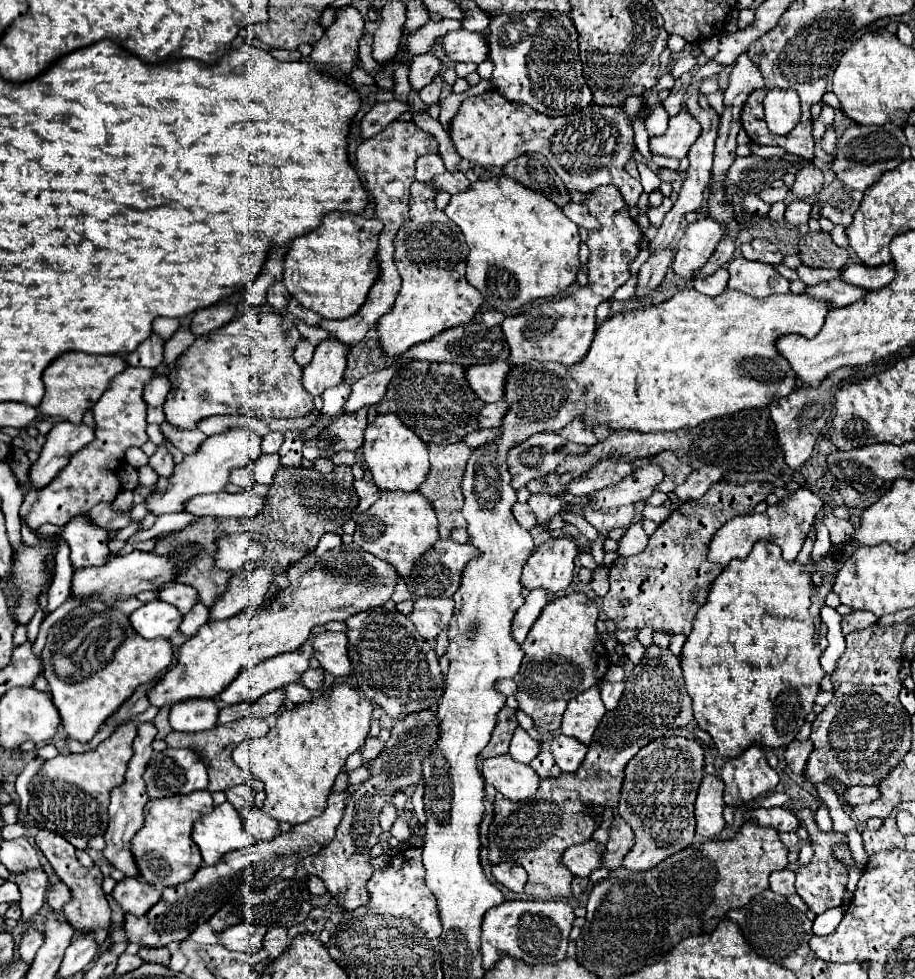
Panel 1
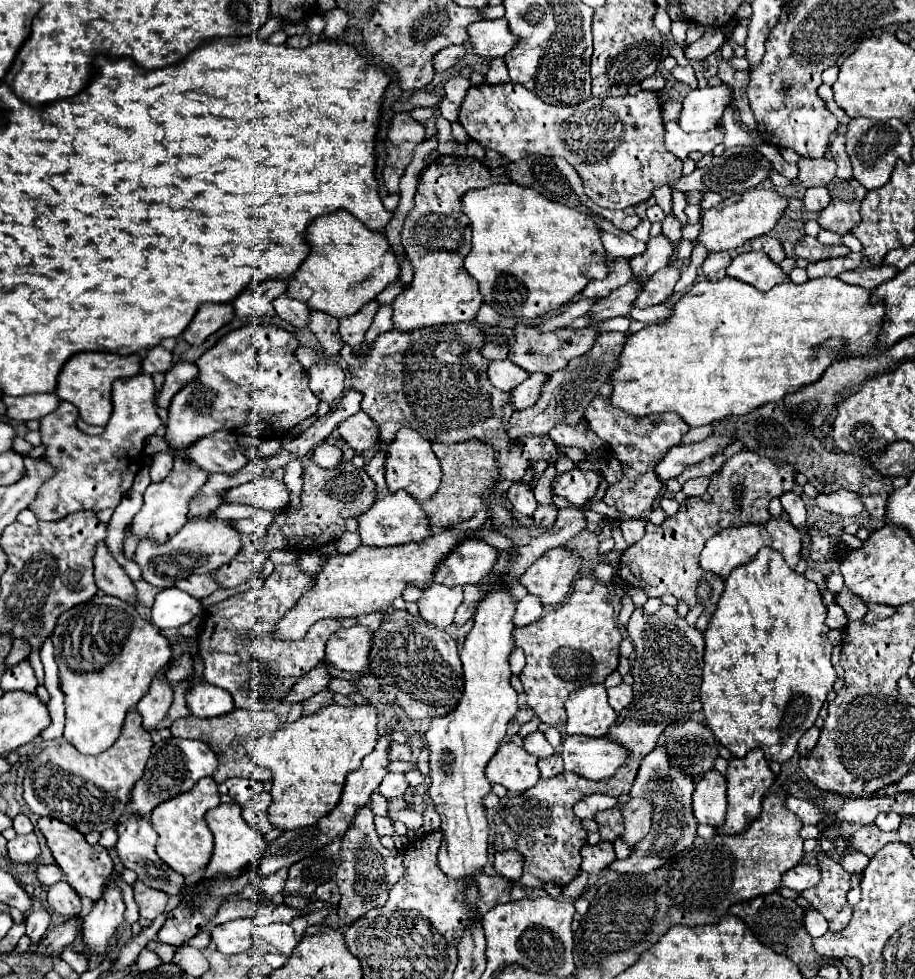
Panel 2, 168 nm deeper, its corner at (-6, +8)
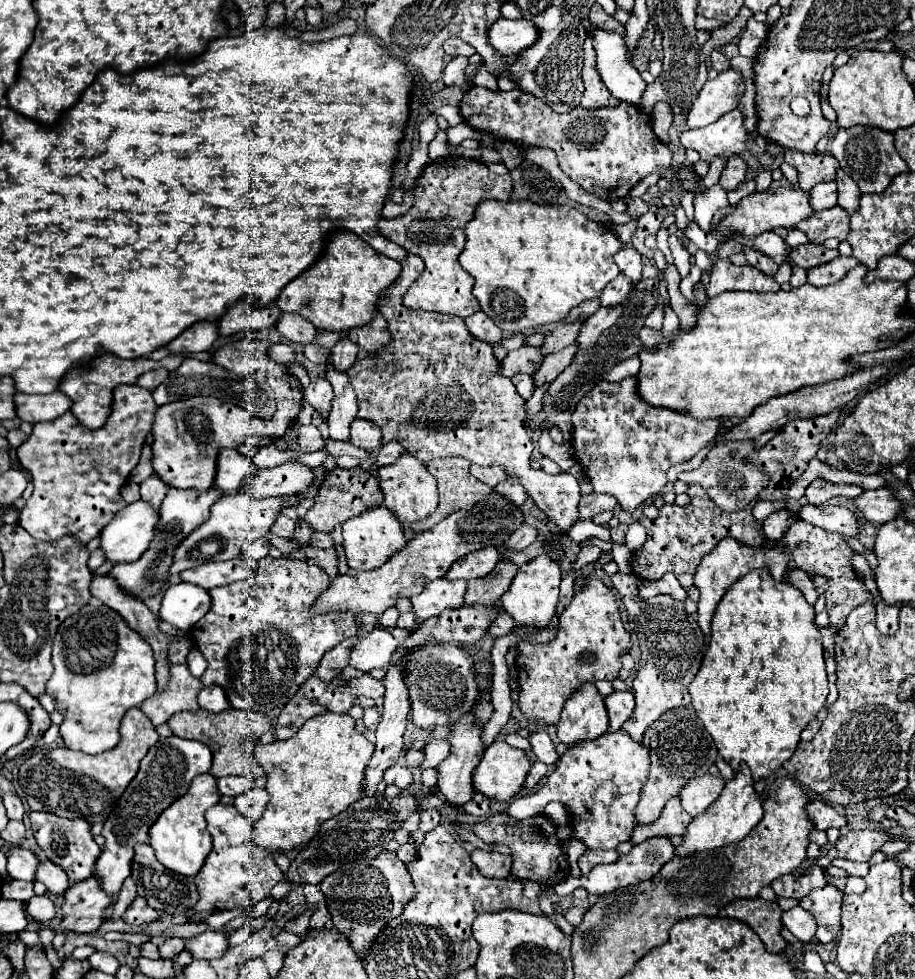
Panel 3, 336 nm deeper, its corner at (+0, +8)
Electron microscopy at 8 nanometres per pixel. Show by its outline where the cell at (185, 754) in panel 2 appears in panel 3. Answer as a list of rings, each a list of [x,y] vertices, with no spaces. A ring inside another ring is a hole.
[[[172,735],[172,737],[160,739],[156,745],[148,749],[146,757],[140,761],[140,769],[136,777],[130,781],[128,789],[120,797],[116,809],[110,813],[102,829],[106,845],[102,849],[102,855],[96,861],[96,877],[100,879],[102,891],[106,895],[116,897],[120,893],[124,879],[130,875],[134,845],[148,841],[148,829],[158,819],[158,815],[188,791],[190,781],[196,775],[208,773],[210,765],[212,765],[212,753],[200,741],[180,739]]]

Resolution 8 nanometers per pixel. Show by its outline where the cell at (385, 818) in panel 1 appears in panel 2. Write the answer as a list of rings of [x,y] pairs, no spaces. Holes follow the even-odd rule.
[[[388,773],[384,777],[384,781],[380,783],[378,791],[386,797],[386,799],[394,799],[394,797],[402,797],[404,791],[408,787],[408,781],[404,777],[404,773]]]

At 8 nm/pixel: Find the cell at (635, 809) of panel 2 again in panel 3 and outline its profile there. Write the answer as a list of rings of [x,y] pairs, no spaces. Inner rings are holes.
[[[684,705],[684,707],[678,707],[670,713],[664,713],[648,731],[646,731],[646,737],[648,737],[648,749],[650,749],[650,775],[648,775],[648,781],[646,785],[642,787],[640,791],[640,801],[636,805],[636,823],[638,825],[648,825],[648,823],[654,823],[666,801],[672,799],[672,797],[678,797],[682,787],[698,777],[698,775],[704,775],[708,771],[708,767],[716,761],[718,757],[718,751],[716,751],[716,745],[710,737],[710,733],[706,733],[702,721],[696,717],[696,711],[692,709],[692,705]]]

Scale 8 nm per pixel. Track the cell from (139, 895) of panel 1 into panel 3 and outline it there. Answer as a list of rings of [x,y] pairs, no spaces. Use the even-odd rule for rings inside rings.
[[[136,897],[136,899],[130,903],[130,907],[126,909],[126,913],[124,913],[122,919],[124,919],[128,925],[142,925],[142,923],[148,923],[148,921],[158,919],[158,917],[160,917],[160,911],[152,909],[152,907],[146,903],[144,897]]]

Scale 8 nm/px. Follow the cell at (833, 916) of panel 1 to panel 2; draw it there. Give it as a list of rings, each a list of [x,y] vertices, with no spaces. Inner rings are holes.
[[[804,909],[804,929],[812,935],[812,937],[822,937],[828,931],[828,921],[816,913],[814,909]]]

